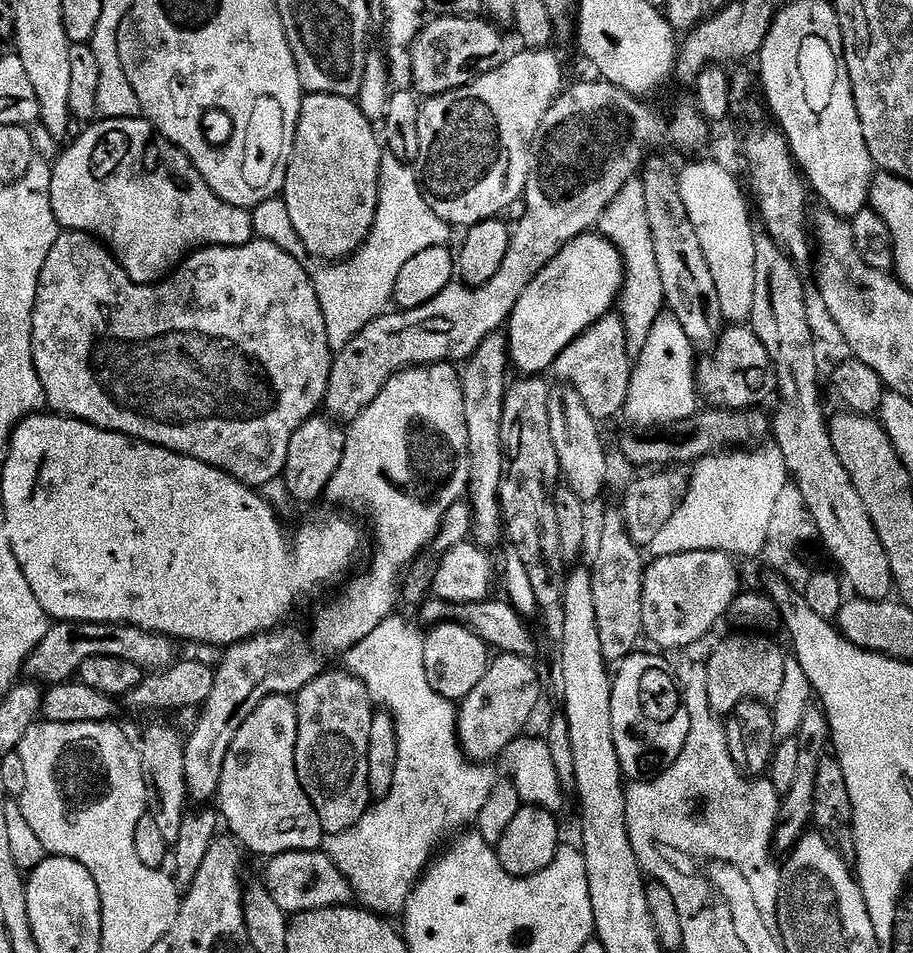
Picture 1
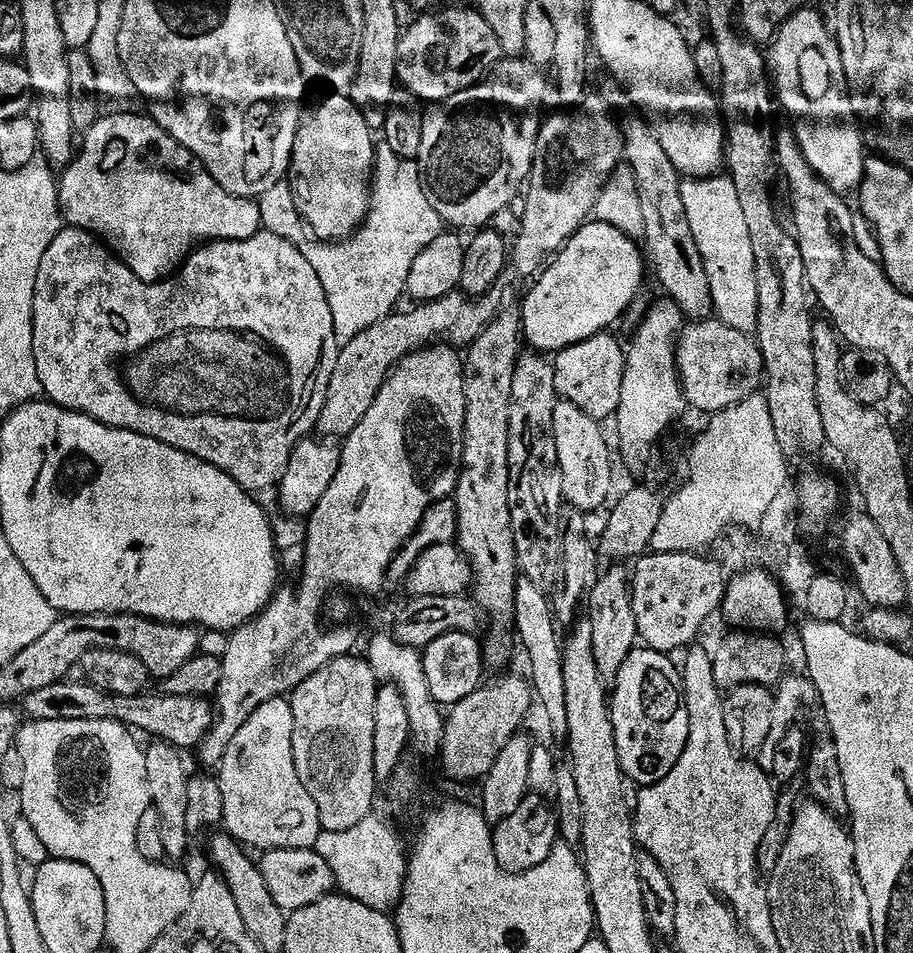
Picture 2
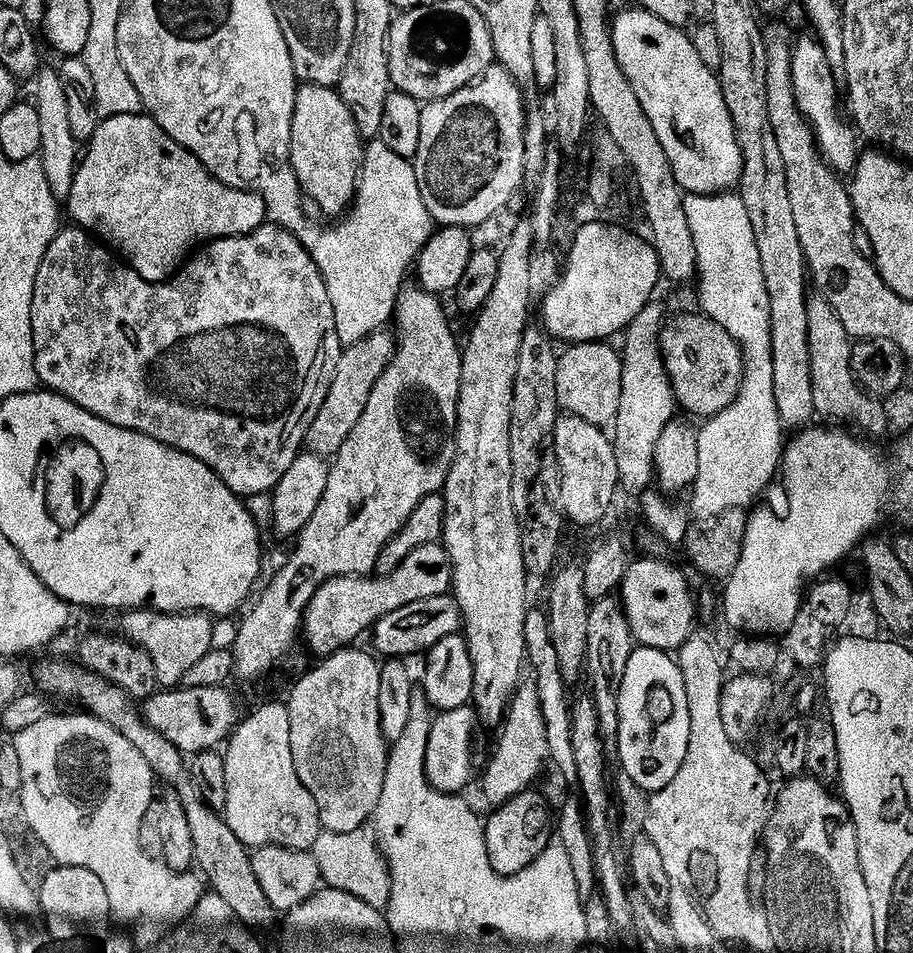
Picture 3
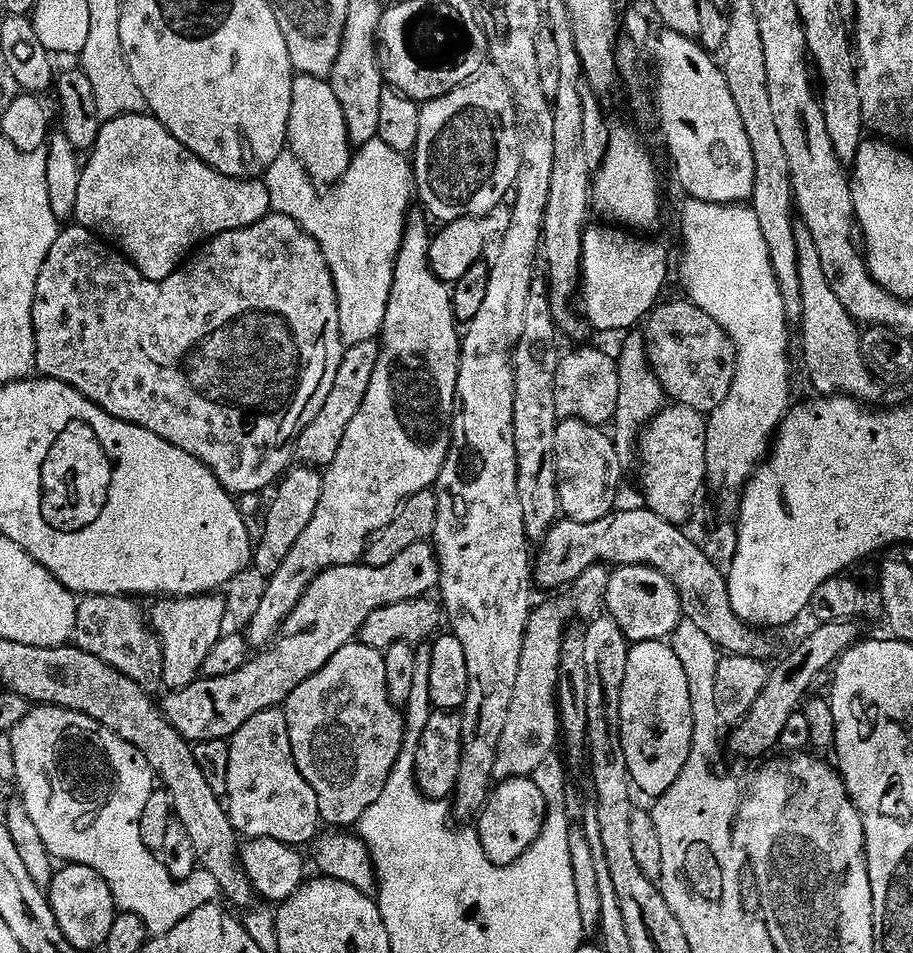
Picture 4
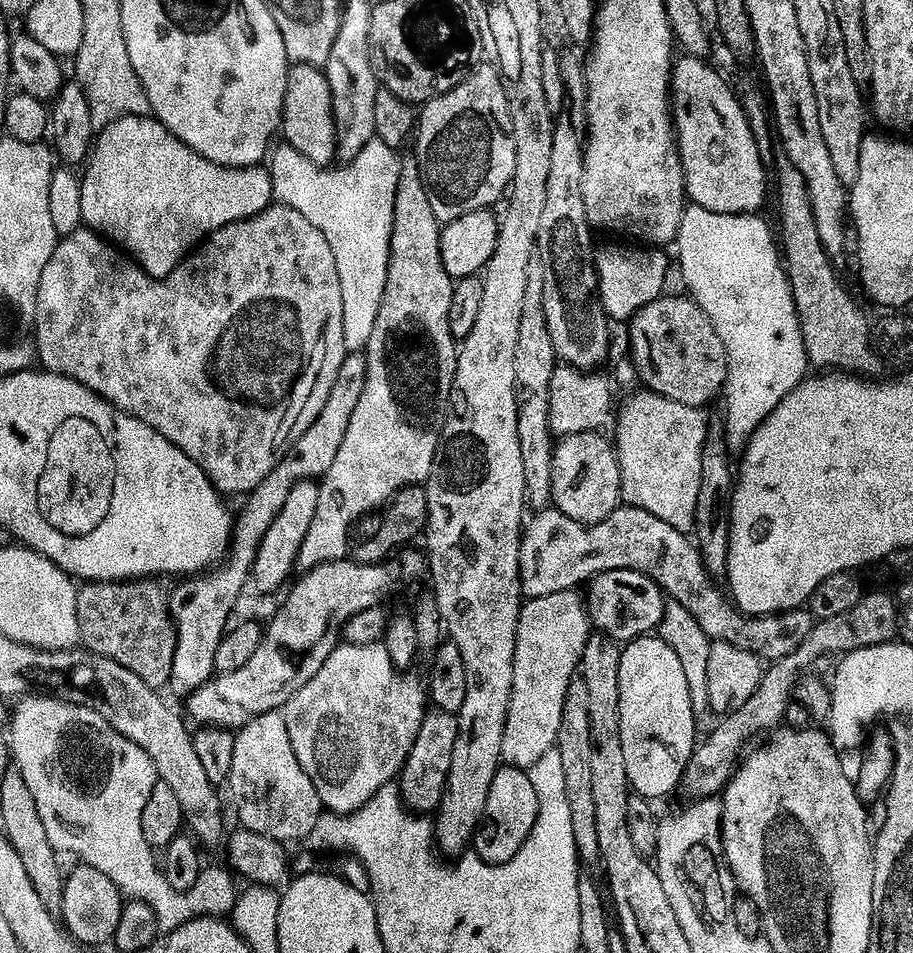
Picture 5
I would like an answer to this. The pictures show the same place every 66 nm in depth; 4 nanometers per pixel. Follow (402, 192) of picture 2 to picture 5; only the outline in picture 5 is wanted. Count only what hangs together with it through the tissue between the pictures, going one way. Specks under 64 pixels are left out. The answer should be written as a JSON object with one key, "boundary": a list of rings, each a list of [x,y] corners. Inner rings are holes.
{"boundary":[[[377,139],[369,142],[358,158],[336,166],[340,168],[320,168],[310,158],[302,158],[287,142],[275,152],[276,149],[270,156],[275,203],[298,210],[330,242],[334,266],[338,266],[338,282],[342,282],[342,334],[346,334],[349,353],[364,352],[370,334],[374,334],[374,322],[378,322],[382,294],[386,292],[401,157],[396,157],[397,149]]]}

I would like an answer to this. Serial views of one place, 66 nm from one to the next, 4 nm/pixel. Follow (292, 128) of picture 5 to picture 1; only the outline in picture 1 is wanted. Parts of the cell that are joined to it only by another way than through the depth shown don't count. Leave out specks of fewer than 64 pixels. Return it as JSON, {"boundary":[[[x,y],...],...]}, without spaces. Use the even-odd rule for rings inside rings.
{"boundary":[[[314,92],[300,101],[296,145],[286,170],[282,198],[290,210],[290,222],[306,246],[309,257],[320,262],[343,262],[357,252],[372,233],[380,201],[380,167],[385,149],[373,121],[362,114],[355,99]]]}

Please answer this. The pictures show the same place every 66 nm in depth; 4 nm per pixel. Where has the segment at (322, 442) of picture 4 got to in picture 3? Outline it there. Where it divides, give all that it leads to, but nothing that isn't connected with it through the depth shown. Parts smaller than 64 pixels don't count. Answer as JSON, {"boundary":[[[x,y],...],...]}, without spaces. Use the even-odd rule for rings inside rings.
{"boundary":[[[381,330],[371,332],[360,342],[349,344],[341,351],[330,390],[326,390],[326,402],[322,402],[318,418],[310,422],[310,430],[304,435],[307,451],[313,452],[315,456],[335,458],[342,446],[346,446],[346,438],[350,438],[354,426],[358,426],[358,421],[366,411],[366,402],[370,402],[370,394],[374,394],[374,386],[378,386],[378,378],[382,378],[390,366],[396,345],[393,333]]]}

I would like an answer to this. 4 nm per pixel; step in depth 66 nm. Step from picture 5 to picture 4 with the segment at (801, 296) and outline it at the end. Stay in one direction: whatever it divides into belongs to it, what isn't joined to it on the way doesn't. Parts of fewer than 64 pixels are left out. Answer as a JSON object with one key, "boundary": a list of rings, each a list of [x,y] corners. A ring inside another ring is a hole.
{"boundary":[[[797,227],[794,242],[798,248],[798,282],[802,284],[802,314],[798,321],[800,344],[804,347],[804,368],[808,371],[808,380],[817,388],[820,396],[850,396],[861,404],[879,405],[881,381],[868,371],[862,350],[860,349],[861,325],[838,302],[826,274],[822,271],[822,262],[818,259],[818,248],[810,230]]]}

